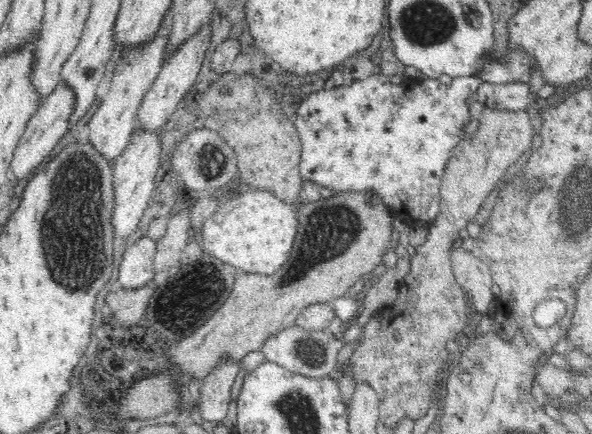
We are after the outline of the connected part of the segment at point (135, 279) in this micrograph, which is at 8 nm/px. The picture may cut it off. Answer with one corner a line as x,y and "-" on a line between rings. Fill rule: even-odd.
146,235
126,248
118,272
120,286
125,289
136,289
150,283
156,275
155,254
156,242

